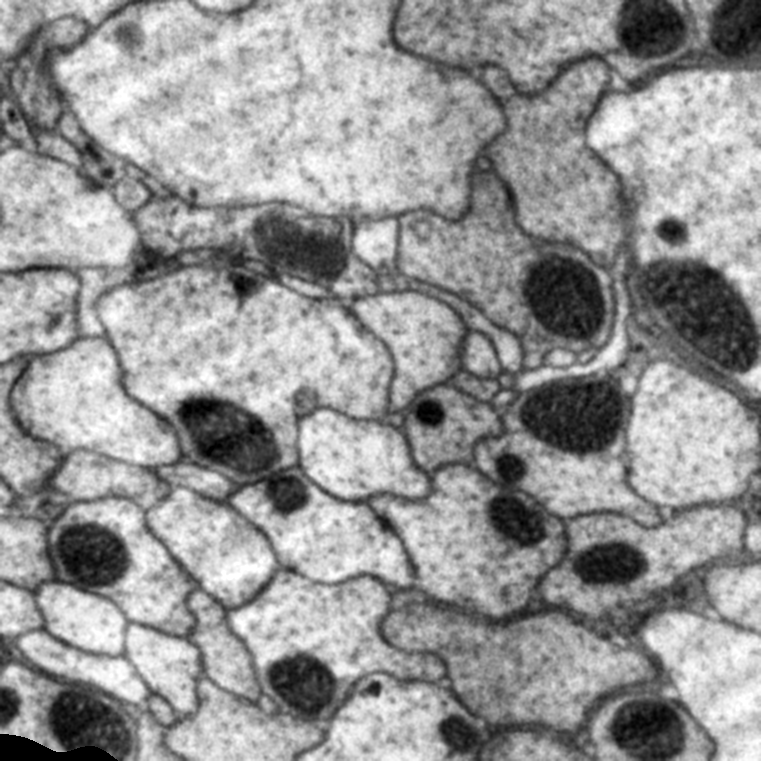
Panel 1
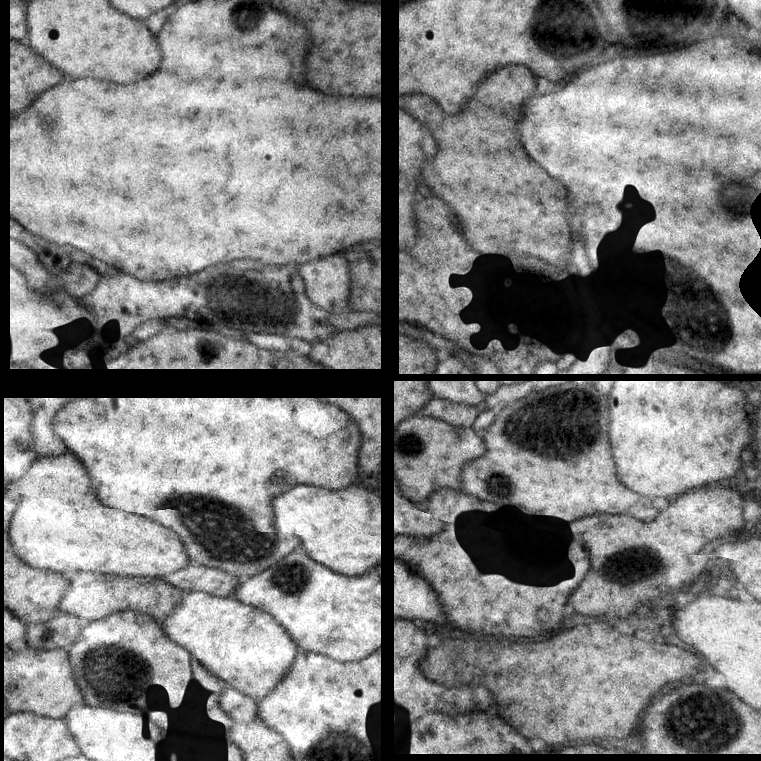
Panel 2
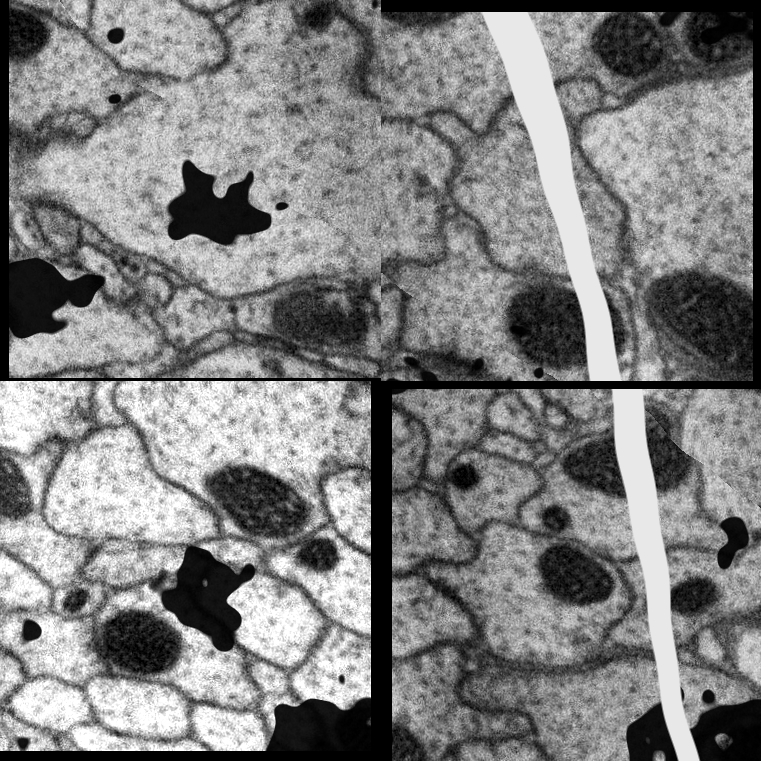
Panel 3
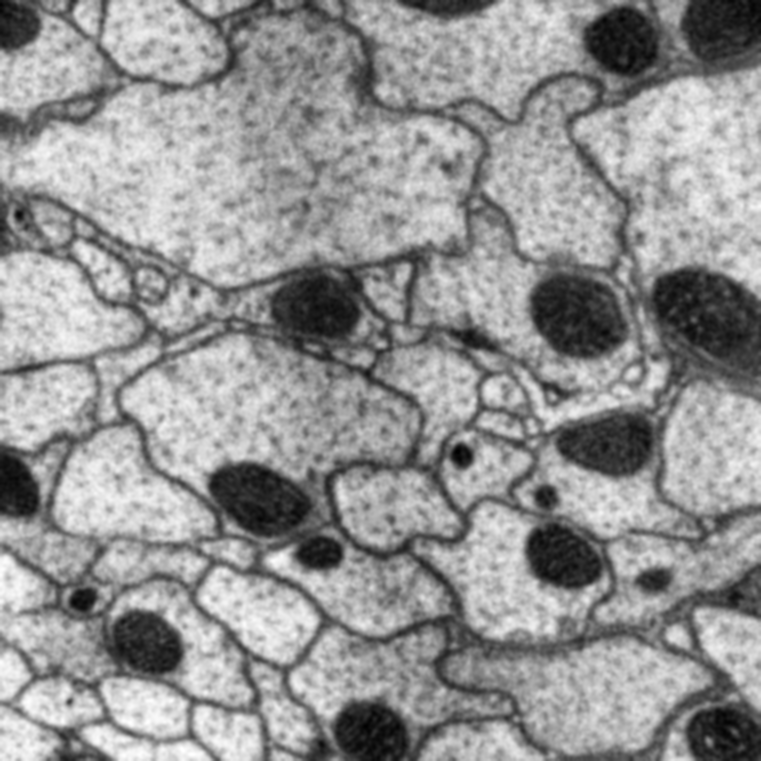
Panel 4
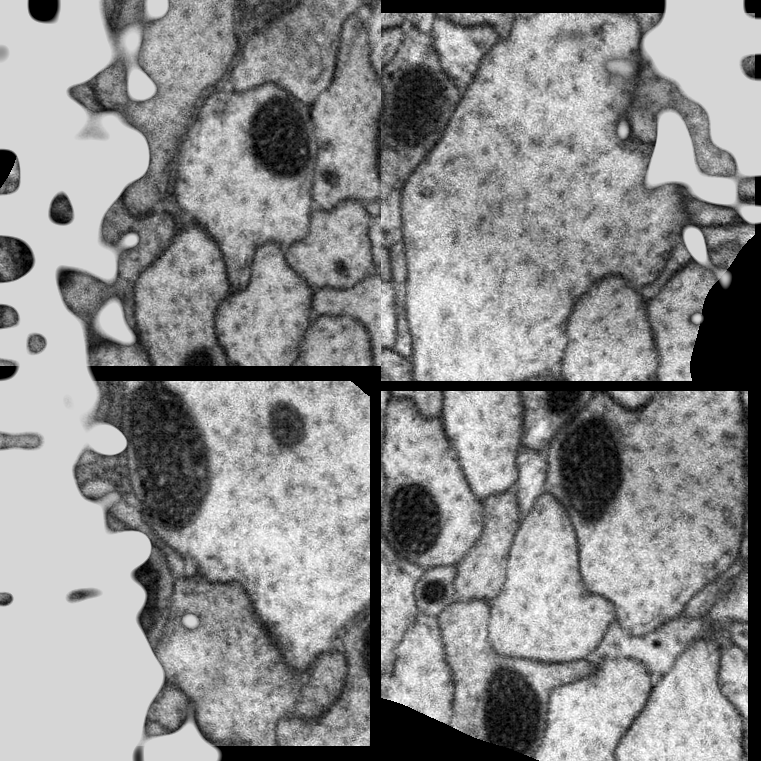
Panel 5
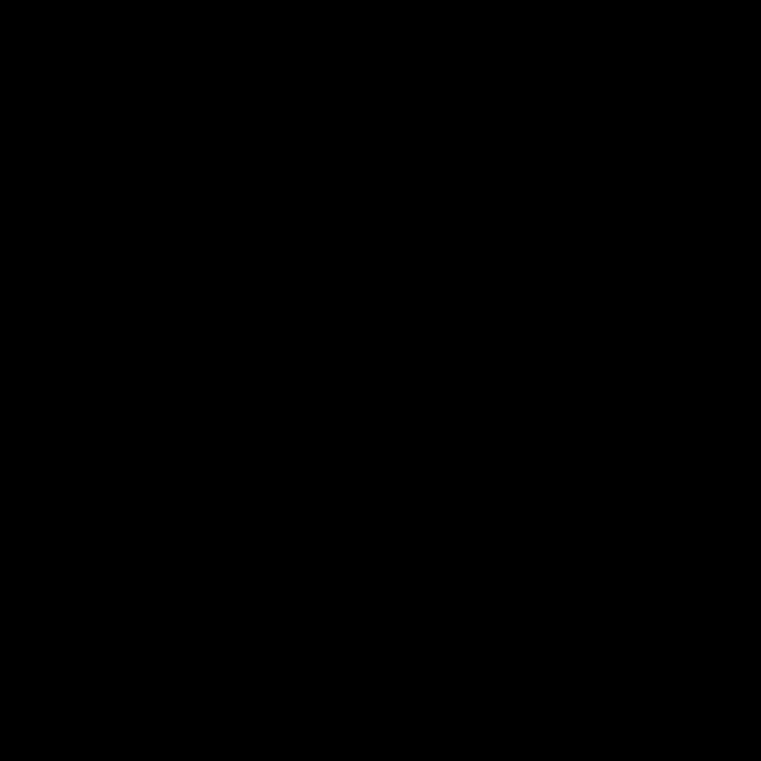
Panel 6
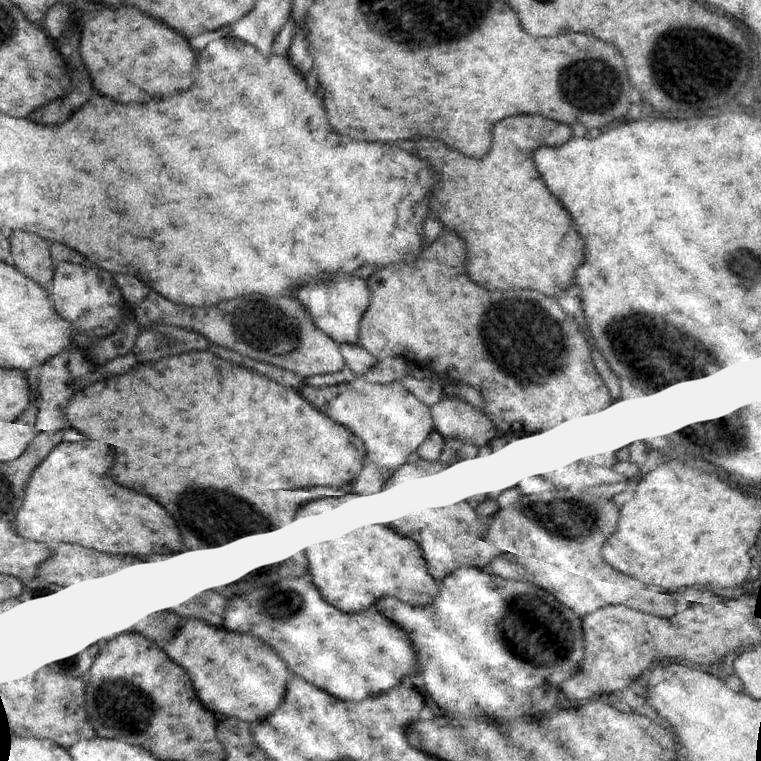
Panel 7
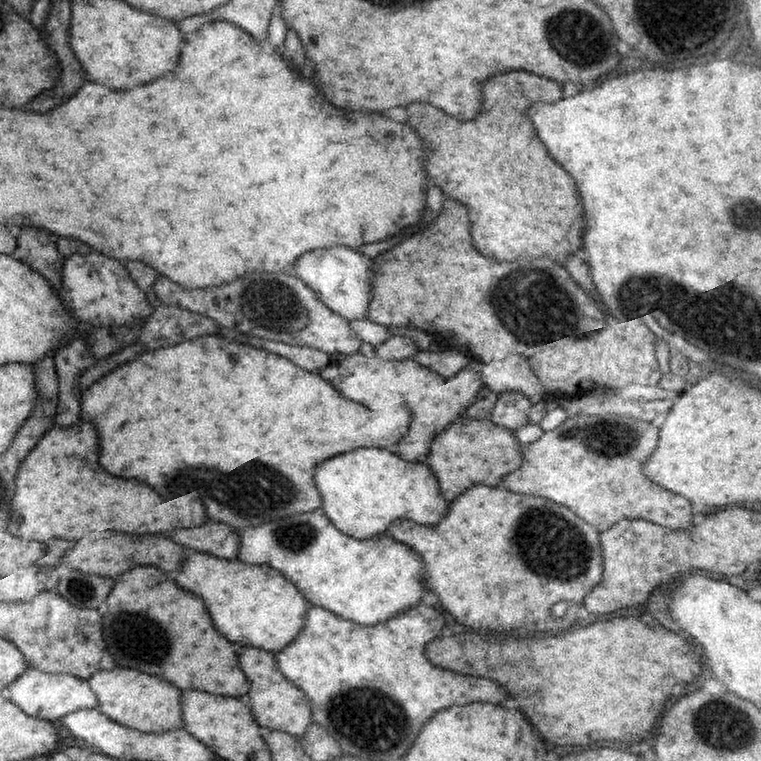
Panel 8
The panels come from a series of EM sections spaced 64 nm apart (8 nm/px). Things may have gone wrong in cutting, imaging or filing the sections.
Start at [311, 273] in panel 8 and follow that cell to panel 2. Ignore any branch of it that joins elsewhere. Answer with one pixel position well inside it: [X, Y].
[327, 281]

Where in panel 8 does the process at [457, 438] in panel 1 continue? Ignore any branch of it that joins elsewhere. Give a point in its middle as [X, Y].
[469, 453]

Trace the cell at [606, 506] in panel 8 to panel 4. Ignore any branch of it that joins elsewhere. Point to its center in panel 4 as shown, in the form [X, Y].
[603, 473]

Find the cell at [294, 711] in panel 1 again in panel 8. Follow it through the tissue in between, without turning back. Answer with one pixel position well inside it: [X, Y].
[371, 690]

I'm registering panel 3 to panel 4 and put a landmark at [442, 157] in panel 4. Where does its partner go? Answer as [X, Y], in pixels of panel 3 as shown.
[407, 165]

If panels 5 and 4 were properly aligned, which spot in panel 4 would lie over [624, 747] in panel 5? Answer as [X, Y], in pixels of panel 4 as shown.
[4, 364]

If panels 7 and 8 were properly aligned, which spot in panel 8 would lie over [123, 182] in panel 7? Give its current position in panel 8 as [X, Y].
[126, 169]

